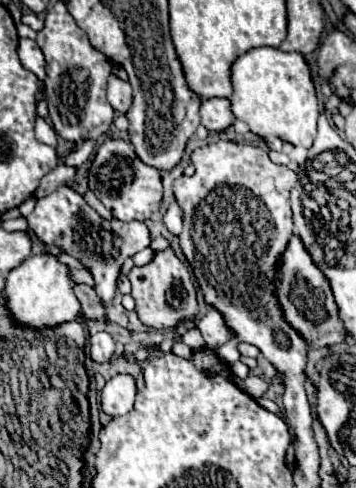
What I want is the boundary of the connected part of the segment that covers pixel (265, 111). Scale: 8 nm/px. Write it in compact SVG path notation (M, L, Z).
M256 47L238 57L232 65L232 85L234 85L234 95L230 99L232 111L236 119L248 123L250 131L268 139L268 137L280 137L282 141L294 145L294 147L306 147L310 149L316 137L316 121L320 115L320 105L318 105L318 95L316 87L312 81L312 71L304 59L302 53L286 53L274 47Z

